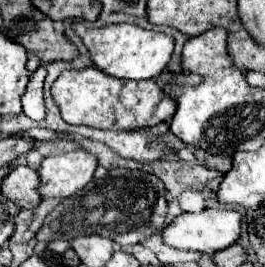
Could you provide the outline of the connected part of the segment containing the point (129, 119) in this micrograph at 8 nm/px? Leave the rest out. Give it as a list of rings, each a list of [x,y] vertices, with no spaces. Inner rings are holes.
[[[90,66],[62,72],[52,84],[52,96],[68,124],[86,124],[102,130],[138,130],[152,128],[174,116],[176,102],[162,92],[168,82],[174,82],[172,72],[162,72],[150,80],[122,80],[106,76],[100,68]]]

